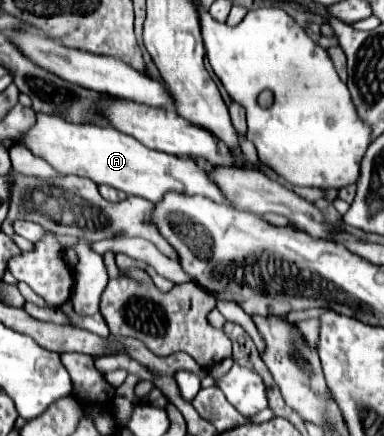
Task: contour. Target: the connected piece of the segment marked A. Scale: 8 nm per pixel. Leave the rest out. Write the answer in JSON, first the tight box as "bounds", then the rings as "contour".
{"bounds":[20,115,226,203],"contour":[[[36,115],[36,125],[20,141],[30,145],[32,151],[46,159],[60,175],[96,179],[98,185],[106,183],[126,195],[138,195],[152,203],[160,203],[170,191],[202,195],[216,203],[226,203],[224,193],[214,183],[210,173],[202,171],[192,159],[148,149],[134,137],[120,133],[114,127],[78,127],[78,123],[66,123],[64,119],[54,119],[50,115]]]}

